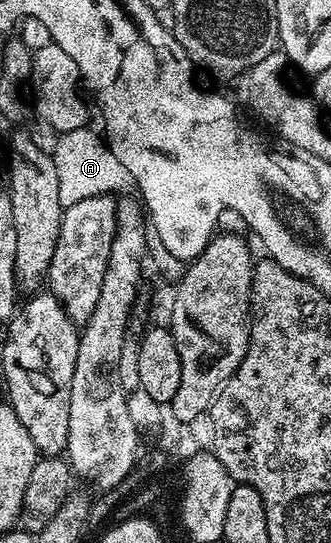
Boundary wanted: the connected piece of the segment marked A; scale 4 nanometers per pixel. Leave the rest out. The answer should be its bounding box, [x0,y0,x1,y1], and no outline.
[50,126,137,209]

